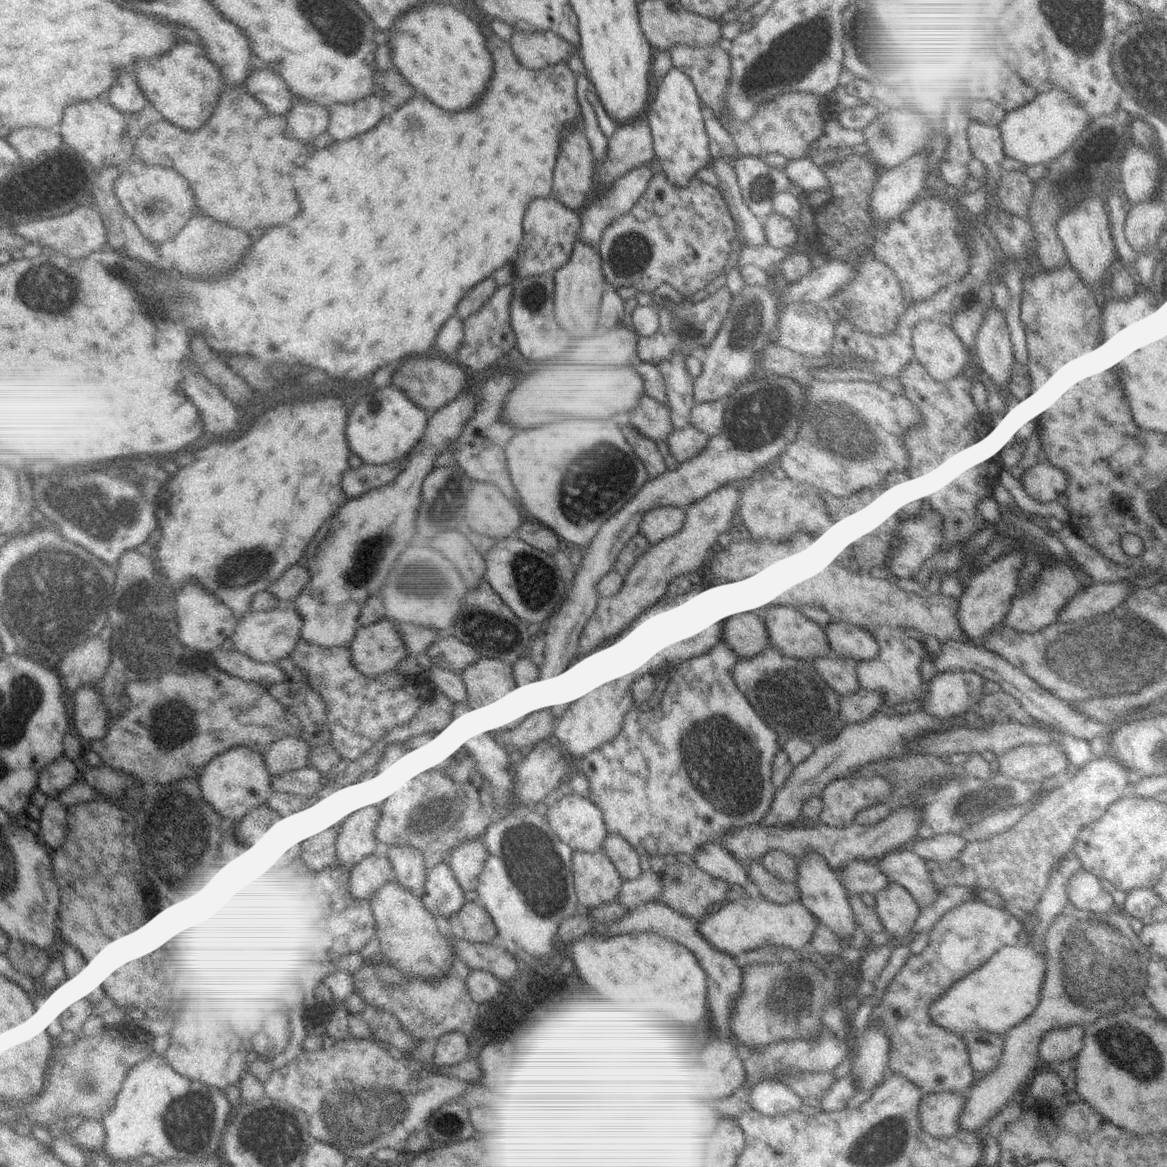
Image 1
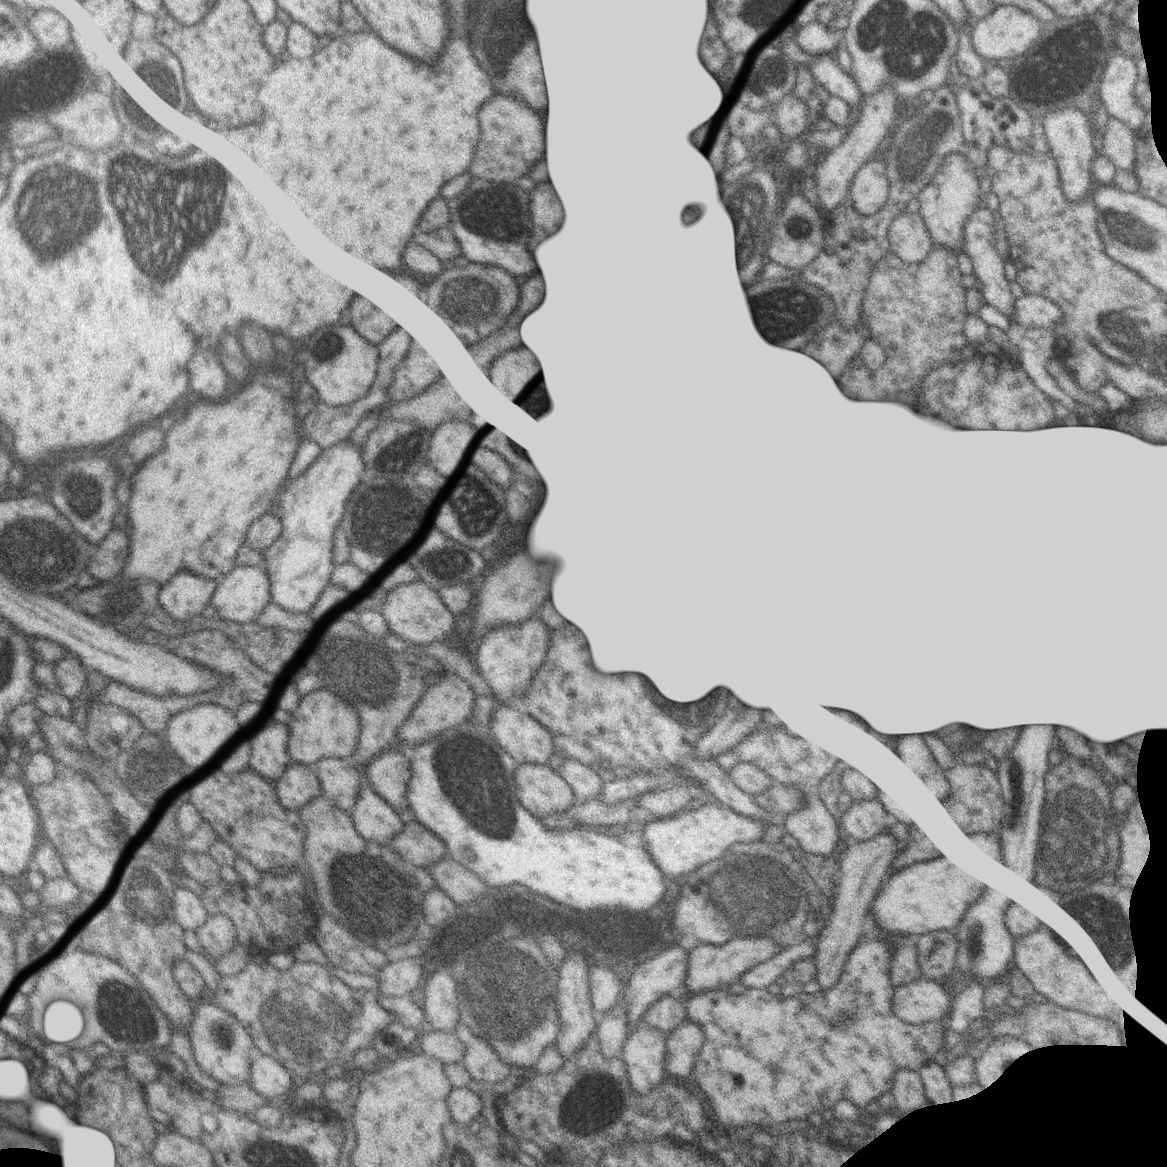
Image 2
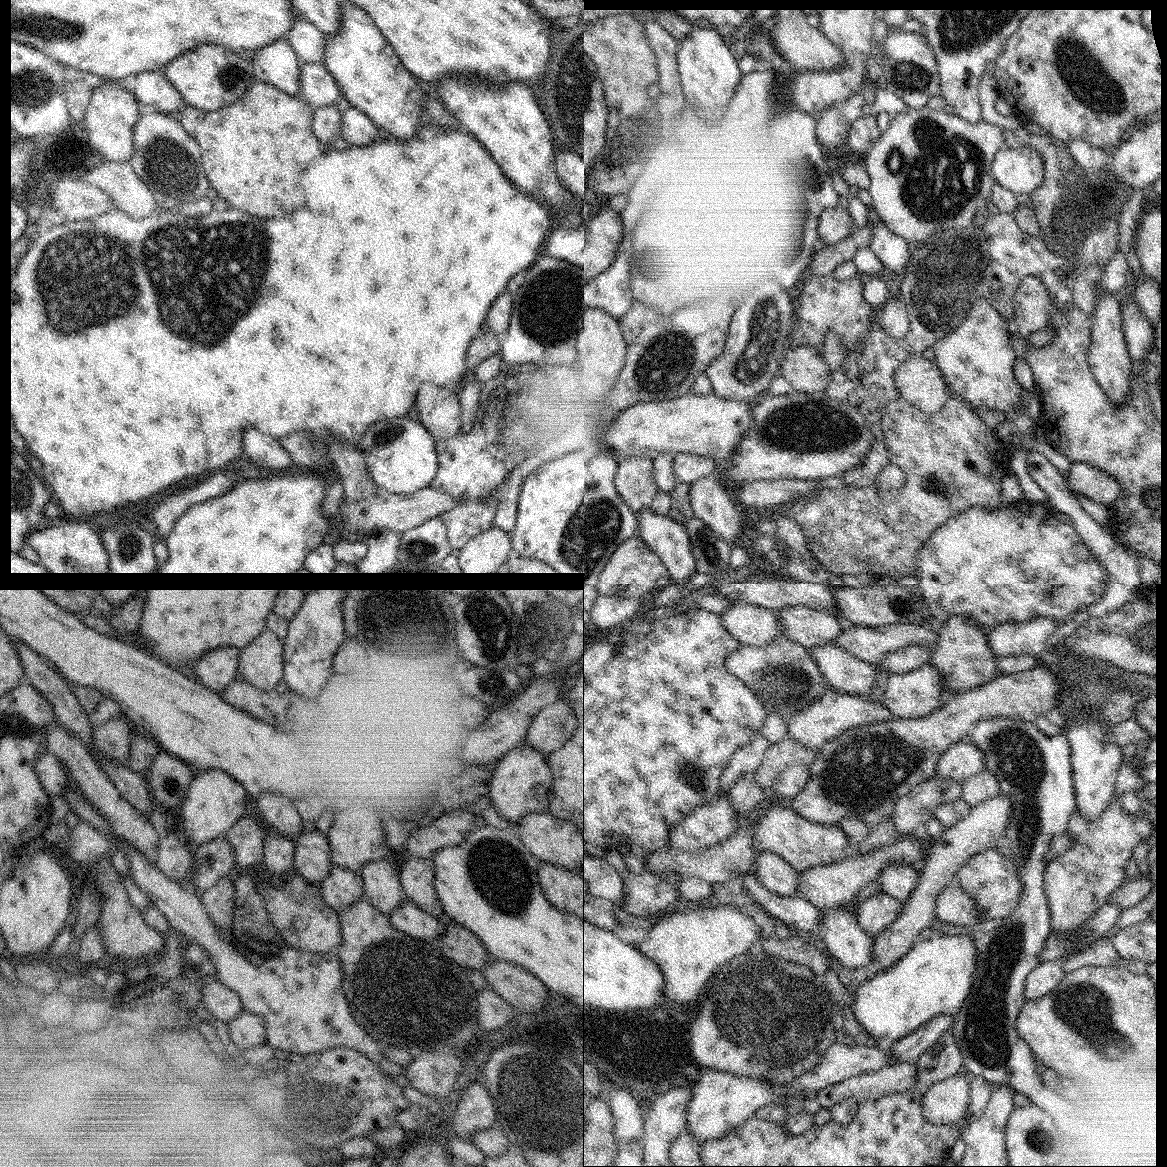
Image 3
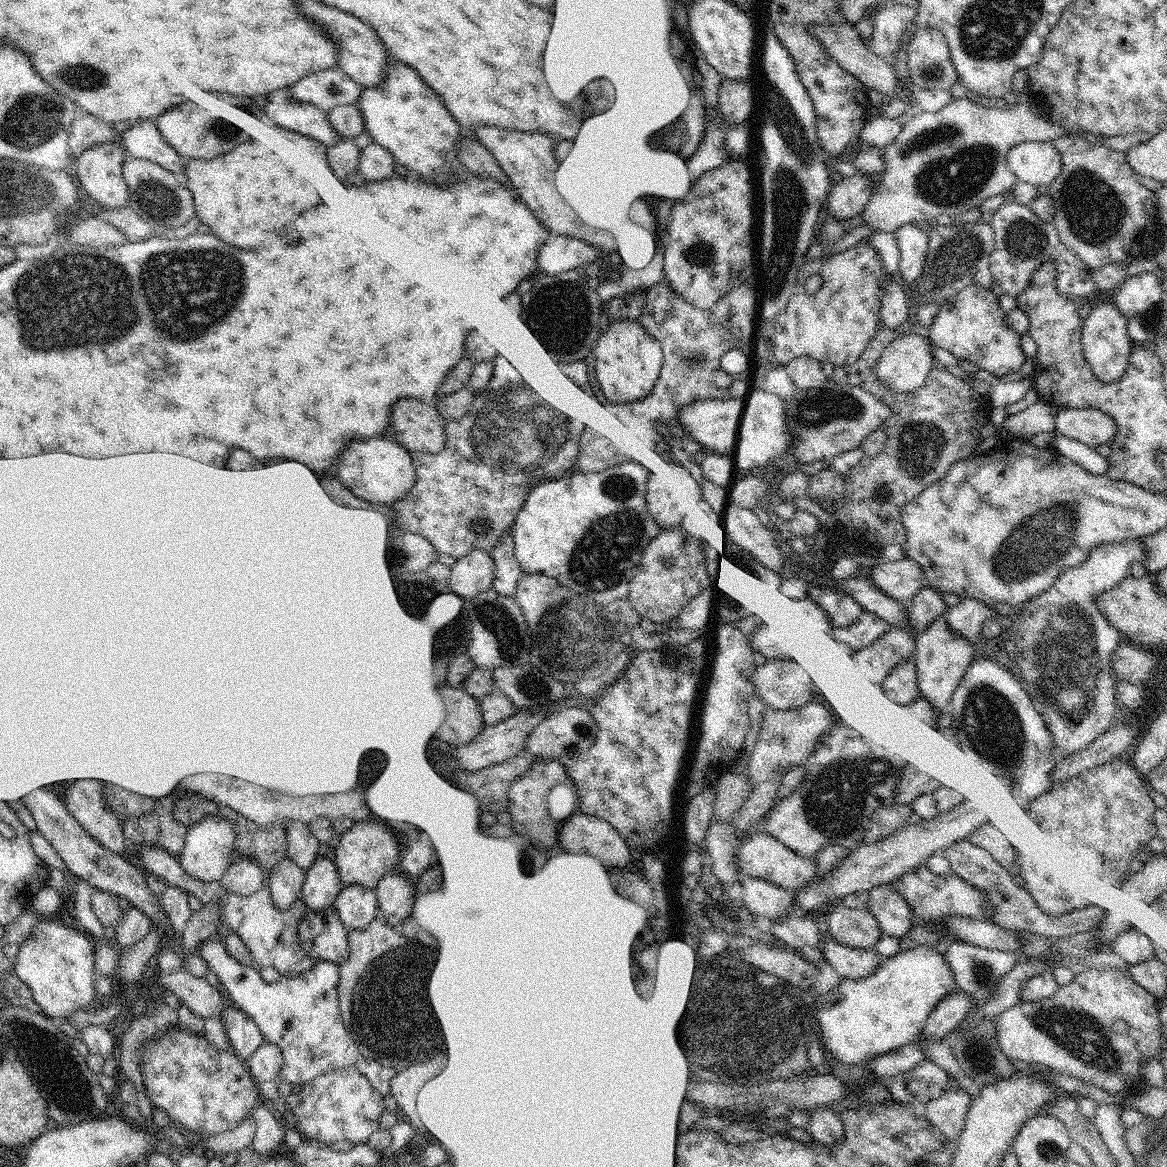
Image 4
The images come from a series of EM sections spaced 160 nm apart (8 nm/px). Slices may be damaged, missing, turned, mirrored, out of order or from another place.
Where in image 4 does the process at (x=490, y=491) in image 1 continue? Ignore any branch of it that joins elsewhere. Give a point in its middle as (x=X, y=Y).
(x=473, y=575)

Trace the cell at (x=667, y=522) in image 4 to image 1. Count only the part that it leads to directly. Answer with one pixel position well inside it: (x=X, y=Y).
(x=653, y=419)

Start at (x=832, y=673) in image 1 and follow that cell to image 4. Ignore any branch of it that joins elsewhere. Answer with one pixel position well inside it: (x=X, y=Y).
(x=870, y=665)

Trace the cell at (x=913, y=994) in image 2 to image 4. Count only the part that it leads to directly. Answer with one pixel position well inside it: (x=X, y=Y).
(x=948, y=1114)

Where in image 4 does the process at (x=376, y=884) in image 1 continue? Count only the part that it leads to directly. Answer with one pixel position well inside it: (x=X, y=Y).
(x=357, y=908)

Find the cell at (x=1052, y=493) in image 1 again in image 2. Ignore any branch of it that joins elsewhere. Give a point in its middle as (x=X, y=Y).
(x=1034, y=312)

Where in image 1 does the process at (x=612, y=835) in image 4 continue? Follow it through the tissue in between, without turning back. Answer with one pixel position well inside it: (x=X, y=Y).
(x=580, y=823)

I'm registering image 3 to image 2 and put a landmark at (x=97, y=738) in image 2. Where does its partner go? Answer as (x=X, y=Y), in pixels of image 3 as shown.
(x=137, y=794)

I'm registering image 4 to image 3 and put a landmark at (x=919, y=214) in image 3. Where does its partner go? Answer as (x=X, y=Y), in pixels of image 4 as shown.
(x=931, y=202)

